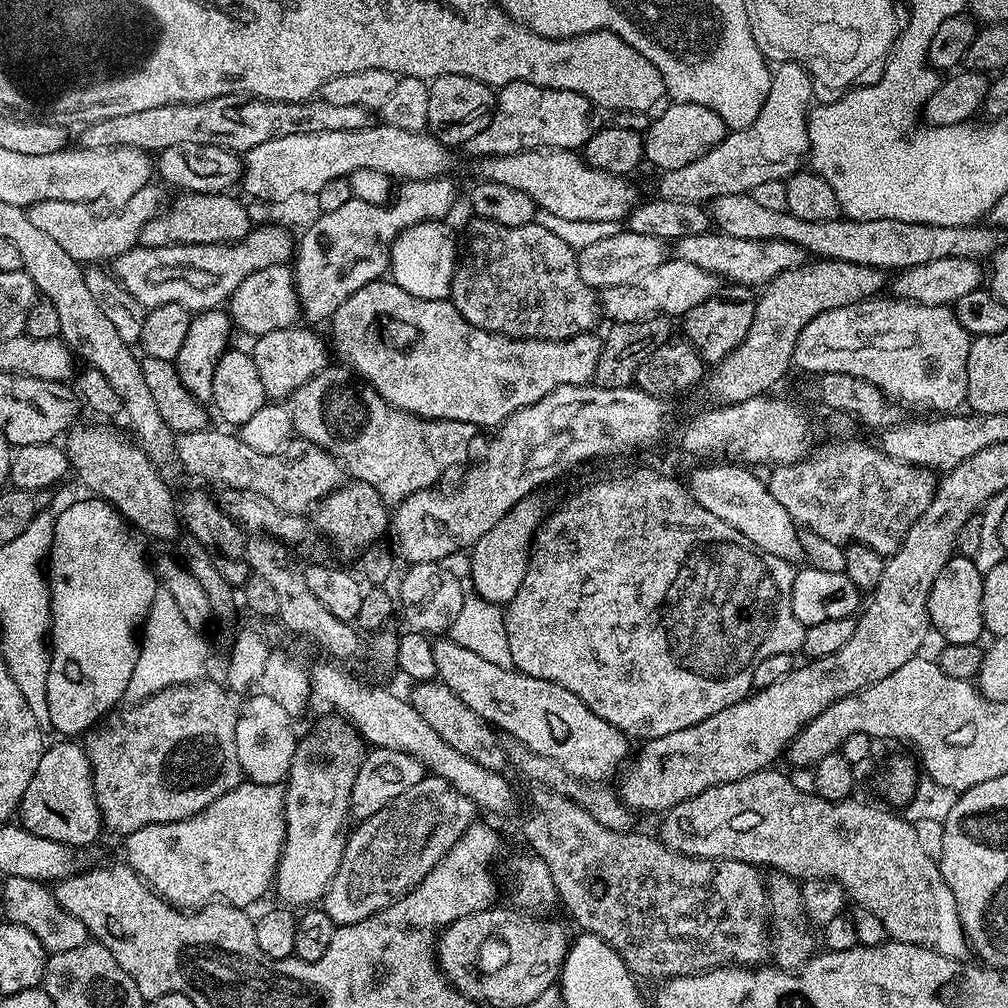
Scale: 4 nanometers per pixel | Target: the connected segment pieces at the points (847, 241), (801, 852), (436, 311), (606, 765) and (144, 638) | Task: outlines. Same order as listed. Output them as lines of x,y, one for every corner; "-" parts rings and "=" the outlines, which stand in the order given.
726,194
711,201
710,220
719,231
734,238
751,240
785,240
803,248
805,253
821,260
841,260
885,270
903,270
916,264
934,262
934,258
971,256
988,258
1001,247
1002,241
995,227
977,222
940,226
898,222
890,218
877,220
849,220
841,218
830,222
805,222
794,214
763,207
750,194
=
776,771
755,772
746,778
738,778
734,782
710,786
706,790
702,790
702,794
694,794
694,798
678,802
673,808
669,808
667,812
663,813
661,820
664,821
660,824
658,838
667,848
673,848
676,852
681,852
687,856
701,856
707,860
741,860
757,866
765,866
764,864
766,864
767,869
785,872
788,876
795,876
797,881
800,882
806,880
837,880
844,887
851,903
874,914
882,922
882,926
885,927
887,935
891,939
929,948
951,960
964,960
969,955
970,945
958,914
958,902
954,902
954,894
950,890
950,886
946,886
946,878
942,878
937,857
933,853
931,856
924,849
924,844
920,841
919,834
916,833
917,825
913,821
905,820
903,815
897,813
895,816
892,812
883,812
882,809
875,808
872,804
859,804
856,798
833,802
816,795
815,791
807,790
808,792
803,792
790,777
783,776
782,773
=
381,278
362,286
330,318
330,344
343,363
387,404
421,420
453,420
495,429
507,416
546,398
558,386
586,384
595,377
601,337
583,332
565,340
516,340
470,326
451,299
427,300
406,294
391,279
=
451,638
433,639
432,649
439,683
454,690
464,705
491,724
493,729
513,736
546,758
554,758
562,770
579,780
608,782
612,775
615,777
625,767
629,759
629,737
610,726
610,722
598,718
598,714
594,714
578,694
570,694
566,686
542,678
530,678
512,668
494,666
494,662
478,658
474,650
458,646
458,642
=
162,586
157,587
154,602
142,625
142,635
138,640
140,653
138,662
134,662
134,674
130,674
130,686
126,686
127,699
132,702
145,700
175,684
193,684
195,680
201,679
205,675
204,667
208,664
208,644
200,636
203,635
192,628
186,618
182,618
181,611
174,603
174,597

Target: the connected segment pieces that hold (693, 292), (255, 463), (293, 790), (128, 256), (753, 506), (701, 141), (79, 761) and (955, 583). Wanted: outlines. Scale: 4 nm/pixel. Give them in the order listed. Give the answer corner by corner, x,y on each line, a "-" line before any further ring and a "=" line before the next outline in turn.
675,258
665,259
654,270
642,274
630,284
610,286
599,293
598,303
605,317
618,324
629,324
646,319
647,316
665,315
683,318
690,309
706,302
718,291
718,277
694,266
694,262
682,262
=
182,432
175,437
176,456
180,464
192,476
201,476
212,484
220,484
224,488
237,488
243,492
256,494
272,502
279,512
291,512
293,514
307,513
323,496
328,496
334,489
339,488
342,483
342,465
335,460
330,453
322,450
316,444
308,440
293,438
284,447
283,452
278,454
258,454
258,450
246,446
246,442
240,440
239,435
228,432
=
330,714
332,716
324,716
316,724
316,729
312,732
312,737
309,738
308,744
312,747
312,752
320,760
302,760
296,758
291,766
290,775
286,780
286,787
284,788
284,817
286,818
286,838
284,839
284,853
280,855
280,862
276,865
276,878
274,881
274,896
276,896
281,905
297,906
296,904
304,904
300,906
312,906
323,897
324,893
328,891
330,882
334,878
334,874
338,870
338,866
342,862
342,854
344,853
344,846
346,843
346,828
344,832
344,823
349,823
350,809
352,806
352,787
354,786
354,778
358,778
358,770
362,766
364,757
366,755
366,741
356,731
355,725
351,724
339,714
=
265,223
253,227
246,238
234,244
175,244
157,248
135,247
114,261
114,275
120,285
145,308
181,304
189,312
207,312
232,299
234,290
258,270
288,264
294,256
294,236
287,227
=
716,462
713,468
700,468
689,480
686,487
692,493
692,497
700,503
714,518
722,518
734,530
738,530
754,546
766,550
766,554
774,554
774,558
782,558
789,562
804,560
804,551
800,541
800,532
796,521
790,518
790,514
770,494
767,483
755,476
755,471
744,466
737,466
732,462
=
669,103
669,108
649,123
644,136
644,158
654,167
660,168
661,173
678,170
682,166
690,166
702,154
713,150
725,138
726,129
722,118
714,110
697,104
=
68,738
59,742
45,747
38,770
34,770
34,778
30,778
30,786
26,786
26,794
20,799
18,820
26,831
59,844
92,844
102,833
100,807
92,785
92,763
79,743
=
953,555
942,566
938,578
928,595
928,618
933,629
940,631
941,641
950,644
975,644
985,635
982,618
982,586
984,577
975,559
970,556

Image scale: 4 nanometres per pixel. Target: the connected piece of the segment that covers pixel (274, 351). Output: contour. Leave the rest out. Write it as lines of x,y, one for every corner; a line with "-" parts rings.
293,326
291,328
283,328
282,330
270,330
270,334
262,334
255,337
253,348
250,348
250,355
254,366
258,366
258,375
262,378
262,386
266,390
269,398
276,402
284,402
291,397
294,390
298,390
298,386
302,386
310,378
314,378
324,368
329,367
328,352
330,356
330,344
327,339
324,340
311,327

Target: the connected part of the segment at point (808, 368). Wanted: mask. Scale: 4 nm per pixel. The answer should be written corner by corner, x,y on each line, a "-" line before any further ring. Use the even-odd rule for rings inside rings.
873,298
850,306
838,306
818,314
800,334
794,346
792,363
807,374
837,372
862,378
905,409
925,408
928,414
952,414
968,398
966,362
973,337
961,326
951,307
942,304
916,304
913,300

